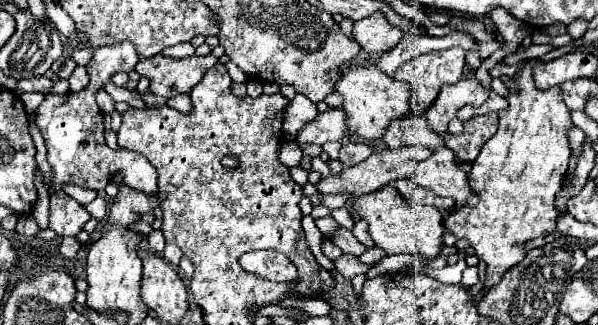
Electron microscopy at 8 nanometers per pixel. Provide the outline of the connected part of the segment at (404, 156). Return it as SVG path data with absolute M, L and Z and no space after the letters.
M401 146L397 150L393 150L393 148L381 148L381 150L375 150L361 164L345 168L339 176L335 176L335 174L325 176L317 184L317 190L323 192L323 194L329 194L329 192L347 192L347 194L353 194L353 196L363 196L363 194L375 192L377 188L383 188L385 184L389 184L393 180L411 178L413 172L415 172L415 166L419 162L423 162L425 158L429 158L431 154L433 154L433 150L429 150L429 148L417 148L417 146Z

